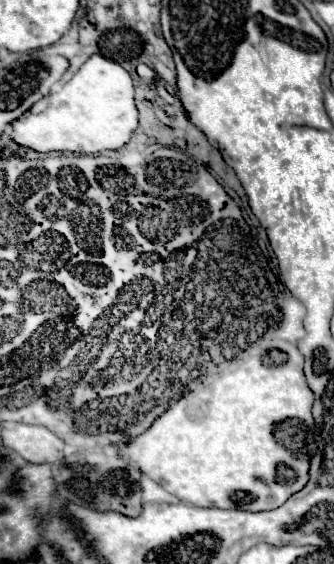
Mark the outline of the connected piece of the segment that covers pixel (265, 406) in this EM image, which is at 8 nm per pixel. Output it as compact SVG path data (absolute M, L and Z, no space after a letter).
M291 298L291 305L283 306L283 320L274 328L269 328L266 334L258 338L258 342L254 342L254 346L247 346L246 350L242 350L242 354L238 354L238 358L230 359L230 362L222 362L222 366L214 368L212 372L202 374L206 377L201 389L188 392L186 396L182 396L172 408L168 408L152 426L150 430L146 430L144 434L136 436L132 442L128 444L120 444L115 446L124 459L128 460L128 464L134 464L136 470L140 470L140 478L148 476L154 482L158 482L158 486L162 486L170 496L176 498L176 502L158 502L158 504L186 504L186 506L198 506L198 508L218 508L218 510L248 510L248 512L264 512L264 510L274 510L278 506L282 506L292 494L296 494L298 490L302 490L306 486L306 466L298 464L298 458L304 458L308 452L308 432L310 428L316 428L314 418L312 418L312 404L314 404L314 392L310 390L310 386L306 386L306 376L304 376L304 358L302 352L298 350L296 344L290 344L287 340L297 340L298 342L304 338L303 318L306 315L306 308L297 298Z

